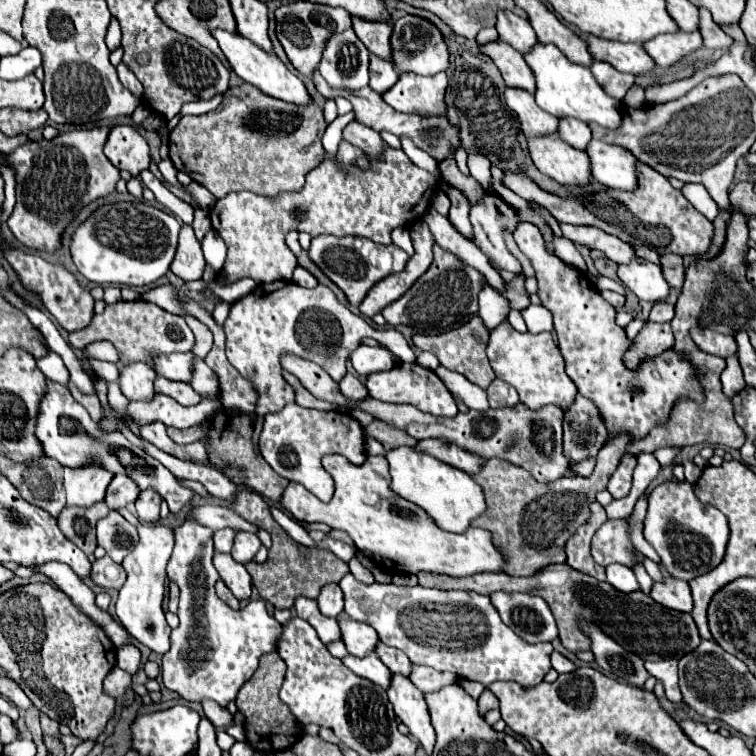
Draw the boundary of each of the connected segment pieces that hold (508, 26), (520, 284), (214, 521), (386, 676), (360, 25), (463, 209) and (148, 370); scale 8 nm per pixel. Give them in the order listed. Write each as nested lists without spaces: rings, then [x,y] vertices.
[[[500,11],[498,13],[496,29],[498,29],[500,41],[508,43],[510,47],[514,47],[520,53],[532,51],[532,45],[538,43],[532,25],[526,19],[514,15],[512,11]]]
[[[520,275],[518,279],[510,281],[508,285],[510,285],[510,289],[508,289],[508,293],[504,293],[504,297],[510,301],[510,307],[520,309],[520,311],[526,309],[530,305],[530,299],[528,299],[528,293],[524,289],[524,277]]]
[[[220,505],[192,507],[188,511],[186,519],[202,523],[204,527],[208,527],[212,531],[218,531],[218,529],[224,529],[224,527],[232,527],[232,529],[238,529],[238,531],[258,531],[256,525],[250,525],[240,515],[236,515],[228,507],[220,507]]]
[[[368,653],[366,657],[348,655],[342,661],[356,675],[360,675],[364,679],[370,679],[372,683],[376,683],[382,689],[388,689],[390,683],[392,683],[392,673],[388,671],[388,667],[384,667],[384,663],[380,663],[380,657],[376,653]]]
[[[352,17],[354,23],[354,33],[358,39],[378,57],[388,59],[392,63],[392,45],[390,45],[390,35],[392,35],[392,25],[388,23],[372,23],[364,21],[358,17]]]
[[[452,186],[448,189],[448,197],[452,201],[452,207],[450,207],[450,213],[448,213],[450,223],[464,237],[470,237],[472,235],[472,225],[470,225],[470,219],[468,219],[468,201],[464,199],[464,195],[458,189],[454,189]]]
[[[132,363],[120,369],[120,389],[130,401],[140,401],[140,399],[152,399],[156,395],[154,391],[154,379],[156,371],[144,363]]]

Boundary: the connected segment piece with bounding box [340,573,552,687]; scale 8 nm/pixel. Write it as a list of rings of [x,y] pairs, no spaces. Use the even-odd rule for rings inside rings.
[[[348,573],[348,581],[340,581],[340,587],[344,591],[346,607],[344,611],[354,619],[372,625],[378,631],[378,637],[382,643],[392,645],[396,649],[402,649],[414,665],[428,665],[438,671],[450,671],[458,677],[472,679],[488,687],[494,681],[516,681],[524,687],[538,685],[544,681],[544,675],[548,673],[550,665],[550,643],[536,643],[530,645],[524,639],[520,639],[502,619],[496,607],[492,605],[490,597],[478,595],[474,591],[442,591],[442,589],[424,589],[420,585],[416,587],[398,587],[394,583],[382,585],[374,582],[372,585],[362,585],[354,579],[352,573]]]

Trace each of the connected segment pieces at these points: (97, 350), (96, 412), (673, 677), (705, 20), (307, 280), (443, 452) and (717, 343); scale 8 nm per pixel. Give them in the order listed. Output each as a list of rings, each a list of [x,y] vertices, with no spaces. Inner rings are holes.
[[[108,341],[90,343],[88,347],[82,349],[82,353],[84,353],[84,357],[90,357],[90,359],[100,359],[100,361],[118,363],[118,353],[116,353],[116,349],[114,349]]]
[[[70,380],[68,382],[68,388],[72,394],[72,396],[78,401],[80,404],[82,404],[92,419],[95,422],[100,422],[103,420],[104,415],[102,414],[102,406],[100,403],[100,400],[96,396],[91,395],[84,395],[82,392],[79,391],[79,389],[72,383]]]
[[[662,659],[658,663],[648,661],[646,669],[658,681],[662,681],[662,685],[666,689],[666,697],[672,703],[680,703],[682,701],[682,693],[680,693],[680,687],[678,687],[678,659]]]
[[[700,7],[700,33],[704,37],[704,45],[710,49],[722,49],[728,51],[734,43],[734,39],[730,35],[726,35],[712,19],[710,11]]]
[[[300,265],[294,269],[292,281],[294,281],[294,283],[300,283],[302,287],[308,287],[308,289],[312,289],[312,287],[318,285],[318,279],[316,279],[308,269],[304,269],[304,267],[300,267]]]
[[[422,439],[414,445],[414,449],[420,453],[426,453],[426,455],[432,455],[432,457],[436,457],[436,459],[440,459],[452,467],[458,467],[470,475],[476,473],[486,463],[482,457],[476,457],[476,455],[472,455],[472,453],[468,453],[456,445],[444,443],[440,439]]]
[[[692,329],[690,331],[694,343],[706,351],[706,353],[712,353],[712,355],[718,355],[718,357],[730,357],[730,355],[736,355],[738,353],[738,345],[734,341],[732,335],[720,335],[716,331],[708,331],[708,329]]]

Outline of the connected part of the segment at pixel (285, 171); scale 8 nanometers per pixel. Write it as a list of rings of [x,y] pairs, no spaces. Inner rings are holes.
[[[242,83],[224,93],[218,109],[204,115],[184,115],[178,121],[174,131],[170,131],[170,159],[178,171],[188,173],[218,199],[230,191],[250,191],[262,197],[276,197],[280,193],[300,191],[304,187],[304,175],[324,161],[326,151],[322,147],[322,135],[326,127],[328,123],[316,103],[296,107],[264,93],[246,93],[246,83]]]

